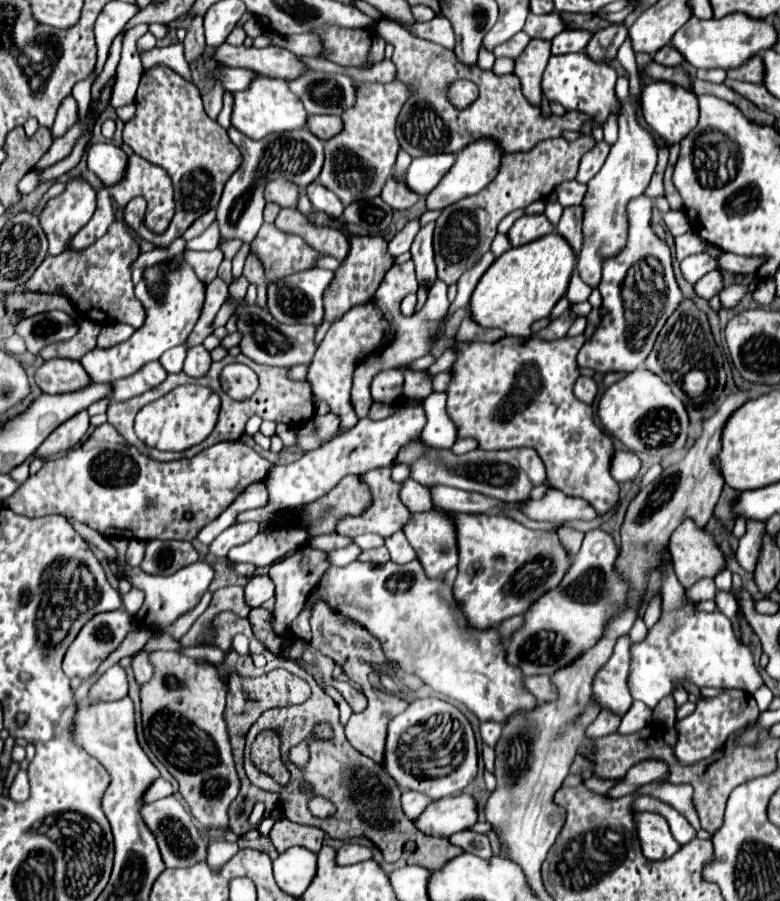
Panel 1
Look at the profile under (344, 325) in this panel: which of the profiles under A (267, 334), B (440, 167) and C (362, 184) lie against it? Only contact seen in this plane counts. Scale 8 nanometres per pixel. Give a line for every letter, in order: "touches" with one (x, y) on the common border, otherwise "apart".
A: touches (313, 356)
B: apart
C: apart

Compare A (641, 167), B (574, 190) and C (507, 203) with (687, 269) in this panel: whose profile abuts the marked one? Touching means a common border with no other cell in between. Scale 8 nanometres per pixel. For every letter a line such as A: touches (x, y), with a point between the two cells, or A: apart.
A: apart
B: apart
C: apart

